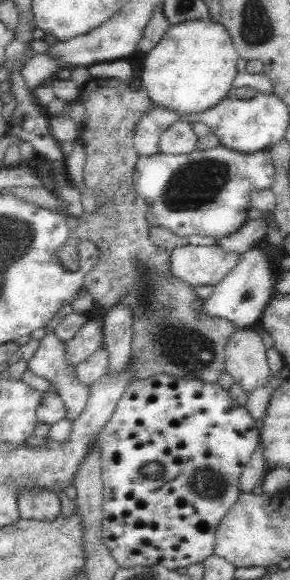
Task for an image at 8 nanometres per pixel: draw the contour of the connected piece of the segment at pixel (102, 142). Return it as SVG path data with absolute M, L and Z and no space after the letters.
M83 76L77 101L85 108L86 114L79 132L79 141L84 145L86 161L83 183L93 190L98 205L93 214L78 216L79 224L71 229L69 241L56 251L58 259L75 259L78 243L87 241L95 244L98 251L97 265L84 277L83 289L93 296L94 307L111 309L117 301L124 299L135 313L132 339L132 359L138 359L136 377L144 380L159 374L174 375L187 379L199 379L205 383L218 383L221 373L226 371L225 346L237 331L231 320L211 318L203 314L204 301L195 296L193 286L177 280L169 268L169 250L155 246L150 241L150 223L147 221L148 206L137 194L134 185L134 169L140 159L134 145L134 133L141 116L149 111L151 101L142 86L126 83L117 78L95 78Z

